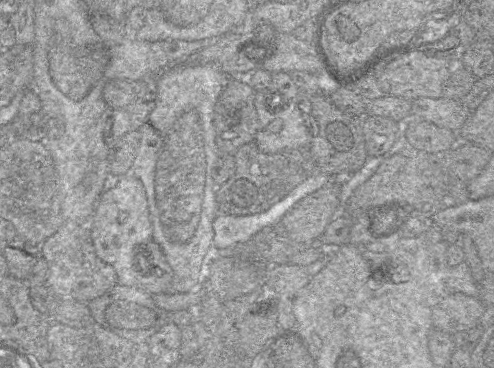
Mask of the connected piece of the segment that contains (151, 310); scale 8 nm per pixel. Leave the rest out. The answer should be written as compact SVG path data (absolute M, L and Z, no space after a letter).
M116 284L102 296L86 304L96 324L129 340L135 345L147 342L153 334L169 323L169 313L172 313L159 308L155 304L152 294L145 290L120 284Z

